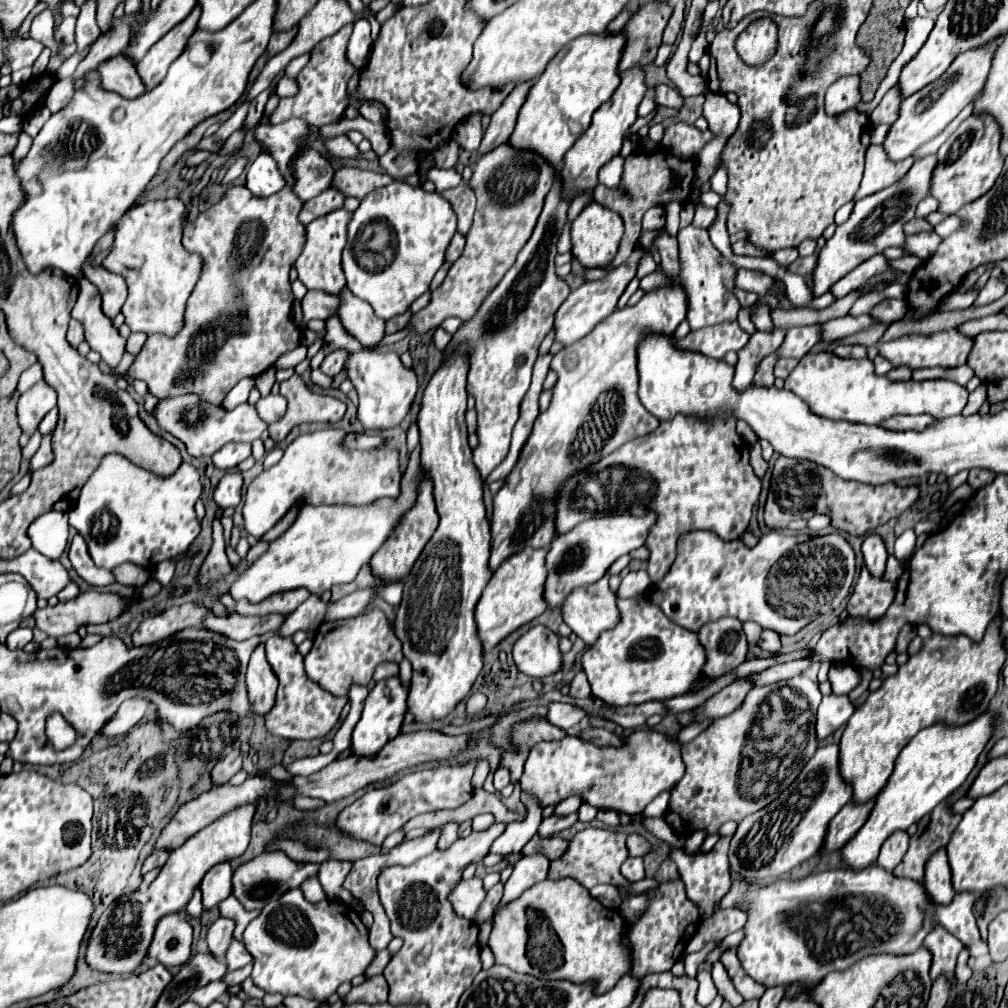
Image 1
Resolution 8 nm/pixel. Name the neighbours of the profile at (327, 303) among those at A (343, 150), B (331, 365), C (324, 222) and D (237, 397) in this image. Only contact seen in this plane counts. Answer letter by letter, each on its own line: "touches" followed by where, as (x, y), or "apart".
A: apart
B: apart
C: touches (324, 291)
D: apart

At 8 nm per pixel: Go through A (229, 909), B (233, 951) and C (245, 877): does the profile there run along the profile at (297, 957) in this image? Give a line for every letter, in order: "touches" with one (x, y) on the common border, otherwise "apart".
A: touches (248, 924)
B: touches (248, 951)
C: touches (280, 896)

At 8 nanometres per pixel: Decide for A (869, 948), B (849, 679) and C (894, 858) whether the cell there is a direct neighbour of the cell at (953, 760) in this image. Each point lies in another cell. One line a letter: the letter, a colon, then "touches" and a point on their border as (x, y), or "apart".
A: touches (859, 869)
B: apart
C: touches (885, 840)

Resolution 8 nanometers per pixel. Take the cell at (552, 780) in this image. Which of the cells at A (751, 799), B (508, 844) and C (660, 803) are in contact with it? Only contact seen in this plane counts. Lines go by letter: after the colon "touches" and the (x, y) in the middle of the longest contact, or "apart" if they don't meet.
A: touches (685, 768)
B: touches (533, 798)
C: touches (653, 799)

